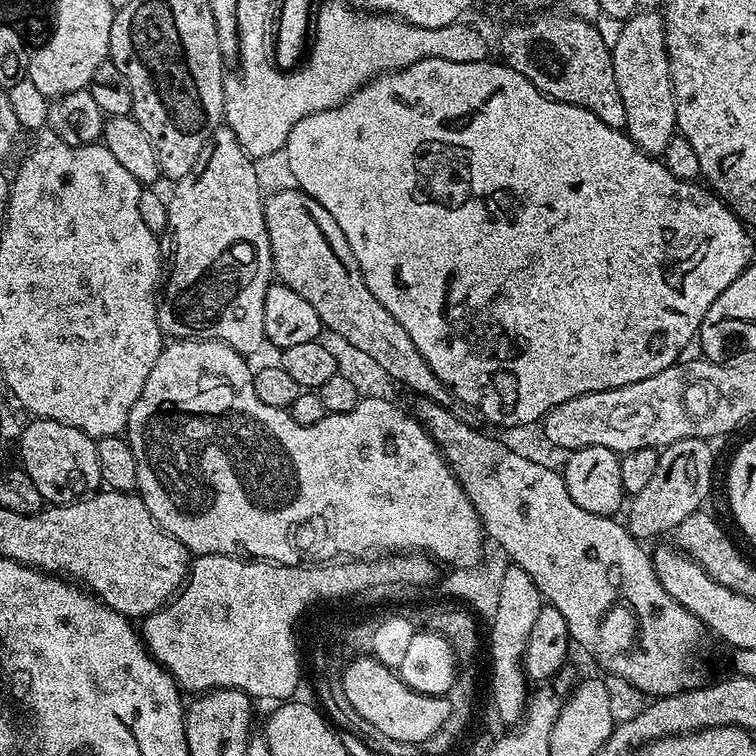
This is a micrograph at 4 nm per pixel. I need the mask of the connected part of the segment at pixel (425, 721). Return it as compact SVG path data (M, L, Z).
M360 654L345 663L341 684L350 705L358 710L358 714L377 733L405 746L423 745L442 727L450 714L450 702L443 695L428 696L426 693L415 692L393 669L367 654Z

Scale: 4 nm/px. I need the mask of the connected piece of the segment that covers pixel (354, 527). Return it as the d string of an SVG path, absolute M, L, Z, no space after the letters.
M172 340L161 348L158 362L154 362L154 370L150 370L150 378L146 378L146 386L142 386L142 394L130 410L126 439L137 462L138 494L146 502L146 510L150 510L152 517L170 535L178 538L178 542L182 542L189 553L196 556L222 554L255 558L293 566L304 566L309 562L323 564L337 558L372 558L377 554L392 553L423 554L441 565L449 564L447 567L452 570L472 568L481 563L486 545L484 525L470 498L466 498L462 486L444 461L440 447L409 409L407 412L402 405L384 396L365 395L358 406L346 414L329 414L322 418L322 422L314 422L314 426L302 426L294 422L291 411L278 406L266 406L266 402L258 398L252 381L253 369L248 368L248 363L240 353L217 340Z

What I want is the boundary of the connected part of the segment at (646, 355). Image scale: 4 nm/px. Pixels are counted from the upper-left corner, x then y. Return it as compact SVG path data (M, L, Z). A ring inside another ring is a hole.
M426 58L413 64L405 63L404 68L398 69L397 72L385 70L363 84L361 88L355 89L352 95L347 96L338 106L330 110L318 110L302 118L302 122L298 122L294 130L290 130L282 150L289 160L291 173L297 178L297 187L306 194L310 194L310 198L317 200L334 217L334 222L338 222L342 234L346 234L346 242L350 242L350 250L354 250L354 258L358 258L358 266L362 270L362 278L366 286L370 286L370 294L374 294L374 298L378 298L378 302L382 302L382 306L386 306L390 314L394 314L395 320L406 329L406 334L410 334L410 342L414 342L418 354L426 358L430 370L434 370L434 374L452 391L461 405L465 404L466 407L473 408L482 419L489 420L500 428L520 428L523 424L534 423L535 420L536 423L543 421L544 415L551 408L570 398L578 398L582 394L601 392L618 386L630 386L630 382L642 382L642 378L650 378L650 374L658 374L658 370L666 370L670 365L677 363L685 355L684 347L691 340L693 343L697 339L702 318L706 310L710 310L714 298L718 298L718 294L726 290L726 286L730 286L730 282L734 282L738 274L745 272L749 264L753 263L754 256L752 256L752 240L748 237L749 229L715 192L699 183L674 178L674 174L666 170L664 163L642 151L631 140L627 131L606 126L606 122L590 114L590 110L582 110L578 106L570 106L566 102L550 99L543 92L538 91L526 77L509 68L507 64L492 63L491 59L482 62L450 62L446 58Z

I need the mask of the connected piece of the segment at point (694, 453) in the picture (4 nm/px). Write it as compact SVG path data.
M686 438L669 444L660 452L658 467L654 469L650 483L643 490L638 490L638 494L631 497L627 505L626 527L632 537L641 542L649 542L655 536L675 533L676 527L686 522L690 514L705 507L704 499L712 492L712 471L716 468L712 446L707 440Z

